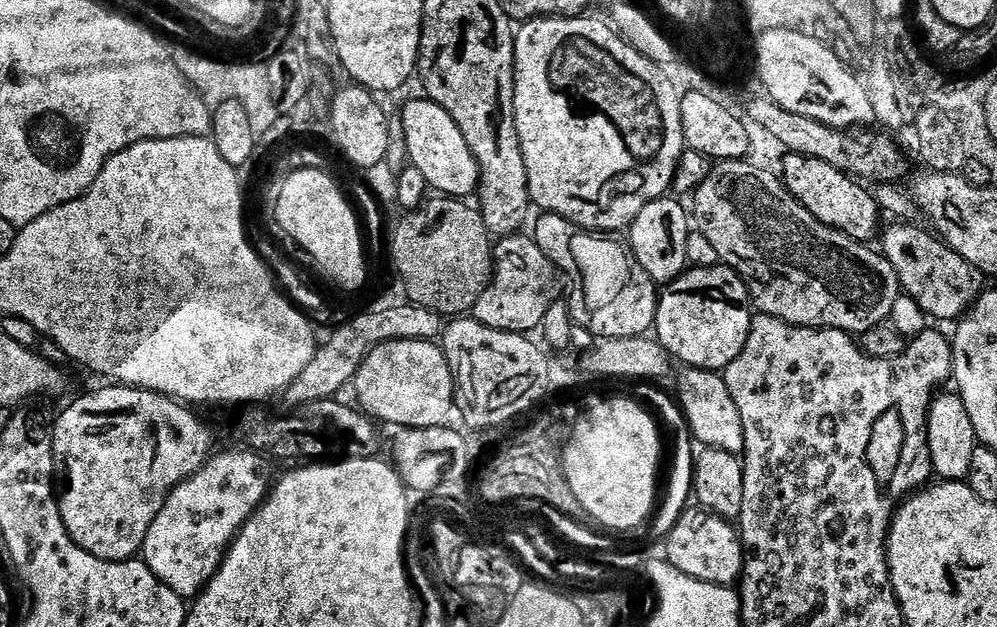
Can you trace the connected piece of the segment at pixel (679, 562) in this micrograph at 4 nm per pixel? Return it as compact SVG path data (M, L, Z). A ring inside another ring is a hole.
M706 510L685 511L674 524L664 545L665 559L687 576L731 587L743 575L743 544L737 529L722 516Z

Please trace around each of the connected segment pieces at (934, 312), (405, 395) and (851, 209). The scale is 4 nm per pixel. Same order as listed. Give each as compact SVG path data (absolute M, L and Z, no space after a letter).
M908 223L892 225L885 232L880 248L898 274L903 293L915 300L931 319L959 319L968 304L973 303L980 294L973 267L931 231L928 233L922 230L923 227Z
M390 340L372 348L358 369L354 379L356 386L355 403L364 415L388 424L397 424L397 429L428 428L447 425L448 415L454 412L456 385L444 349L430 340Z
M791 154L784 157L784 187L818 223L846 234L851 240L871 241L870 238L875 234L880 218L882 219L882 211L876 204L873 193L859 179L816 158Z

